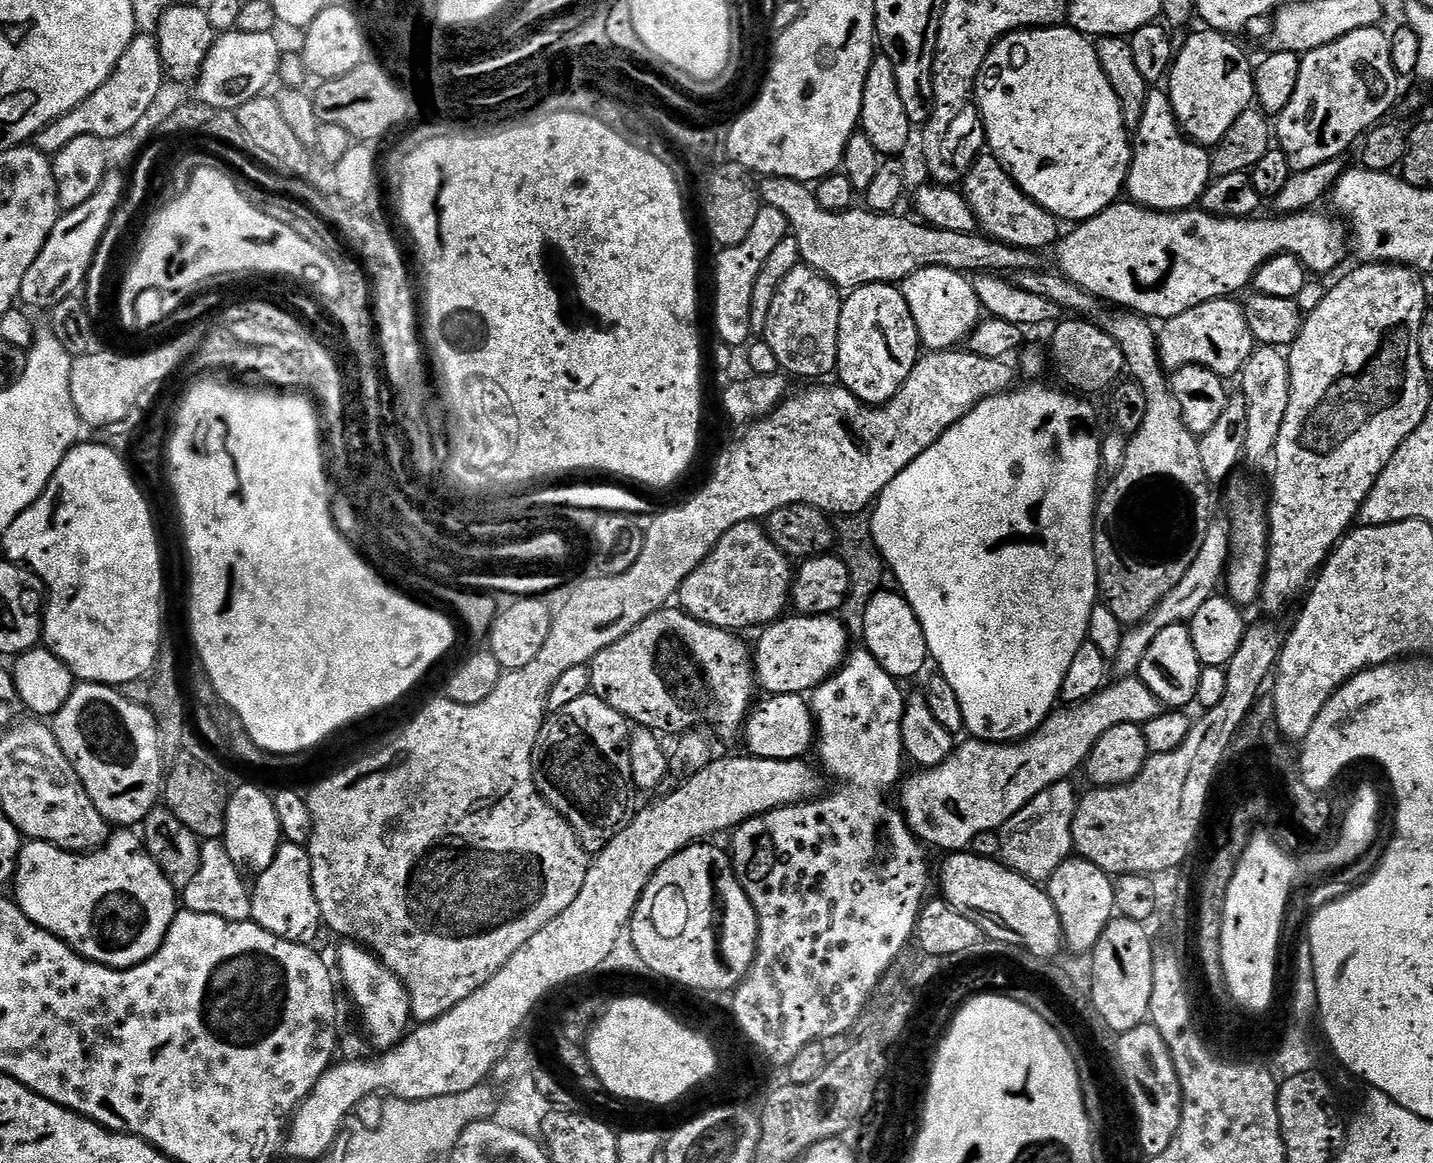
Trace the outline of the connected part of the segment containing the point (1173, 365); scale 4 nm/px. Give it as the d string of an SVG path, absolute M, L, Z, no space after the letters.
M1232 298L1207 300L1178 314L1172 320L1163 321L1158 332L1158 343L1160 363L1165 369L1175 370L1197 364L1225 378L1231 378L1235 372L1237 375L1252 357L1254 341L1244 309L1234 301Z

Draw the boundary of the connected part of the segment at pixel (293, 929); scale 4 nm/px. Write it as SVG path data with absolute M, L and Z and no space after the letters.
M281 843L278 854L274 854L274 862L266 866L266 870L255 877L256 885L251 885L252 893L252 919L262 930L274 934L283 940L289 940L295 944L315 945L316 935L322 932L320 919L320 907L318 898L314 898L314 882L312 881L312 863L307 847L303 844Z

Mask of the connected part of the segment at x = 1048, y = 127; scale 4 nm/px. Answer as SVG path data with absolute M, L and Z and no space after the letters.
M1071 26L1025 28L1018 32L1009 32L1007 36L996 41L996 45L986 54L986 58L980 67L980 75L974 81L974 101L980 109L980 117L984 122L984 130L987 136L986 144L991 155L1000 159L1000 163L1007 168L1012 179L1035 204L1041 204L1047 212L1051 212L1061 221L1083 222L1094 218L1099 212L1106 210L1110 205L1121 199L1128 183L1128 167L1132 164L1130 129L1124 123L1118 94L1114 94L1114 90L1098 62L1095 43L1089 37L1083 36L1082 33L1077 32Z

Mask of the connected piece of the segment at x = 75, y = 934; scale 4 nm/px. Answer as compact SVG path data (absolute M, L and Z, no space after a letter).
M128 826L113 831L104 846L94 852L68 852L65 848L59 848L41 840L28 840L20 849L20 857L16 863L15 884L14 899L26 914L26 918L30 918L30 922L34 922L42 930L54 934L64 943L69 944L84 959L92 960L95 964L105 964L107 968L123 970L133 968L135 964L141 964L144 960L149 960L162 946L178 911L178 889L172 885L170 878L166 878L166 874L158 866L158 862L154 862L152 855L145 850L141 833Z

